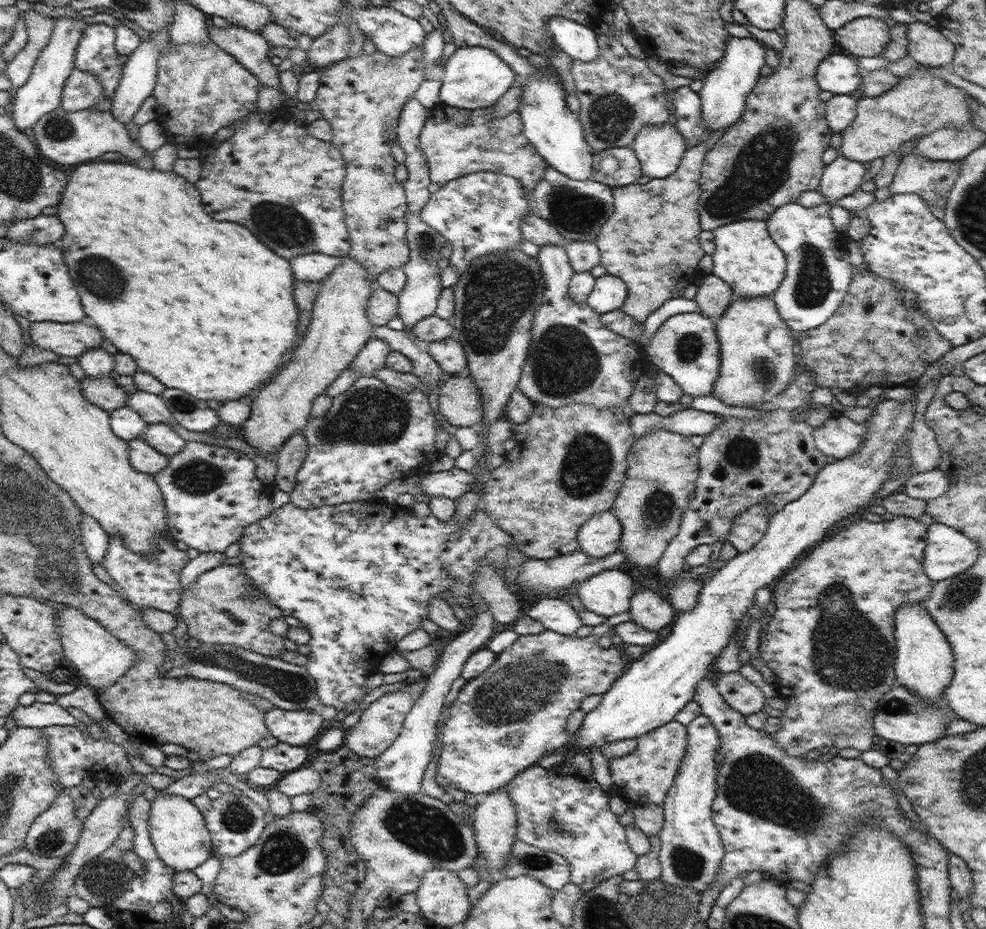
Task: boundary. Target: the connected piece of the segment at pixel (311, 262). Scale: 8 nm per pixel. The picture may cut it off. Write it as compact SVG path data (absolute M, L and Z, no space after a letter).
M313 252L295 256L289 263L295 280L320 283L341 263L341 257Z

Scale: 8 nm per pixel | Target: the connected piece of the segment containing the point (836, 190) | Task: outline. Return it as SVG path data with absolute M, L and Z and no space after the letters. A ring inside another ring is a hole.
M839 155L825 166L818 192L826 198L827 203L835 204L844 196L857 192L866 173L864 164Z

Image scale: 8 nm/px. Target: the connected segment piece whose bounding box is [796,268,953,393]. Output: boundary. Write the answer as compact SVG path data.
M868 268L854 269L840 308L819 327L797 334L797 357L801 365L813 373L817 386L838 386L846 392L858 393L874 385L880 385L884 390L895 385L908 385L918 380L929 364L952 350L953 344L934 328L933 322L917 306L906 308L902 302L901 292L904 291L896 290L896 287L893 280L874 275Z

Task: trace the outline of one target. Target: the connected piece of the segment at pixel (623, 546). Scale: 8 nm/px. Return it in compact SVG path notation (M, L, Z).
M659 428L635 440L629 450L627 463L626 479L611 508L621 522L620 549L624 552L625 562L649 569L659 563L666 547L679 532L683 510L691 504L699 475L699 448L690 442L688 436Z

